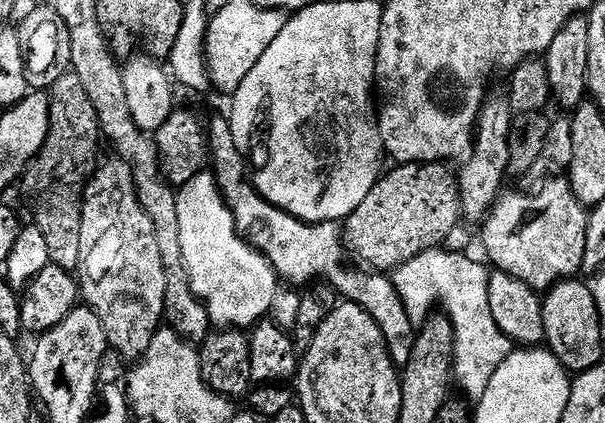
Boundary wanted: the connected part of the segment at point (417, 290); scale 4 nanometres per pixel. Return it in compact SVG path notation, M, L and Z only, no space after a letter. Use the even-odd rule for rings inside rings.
M434 249L415 255L393 272L393 282L409 317L416 325L427 322L440 303L455 330L455 362L453 379L468 400L477 401L489 389L493 373L509 357L513 344L493 319L489 307L489 271L475 259L455 251ZM435 307L435 308L434 308ZM467 395L468 396L467 396ZM471 398L471 399L470 399Z

